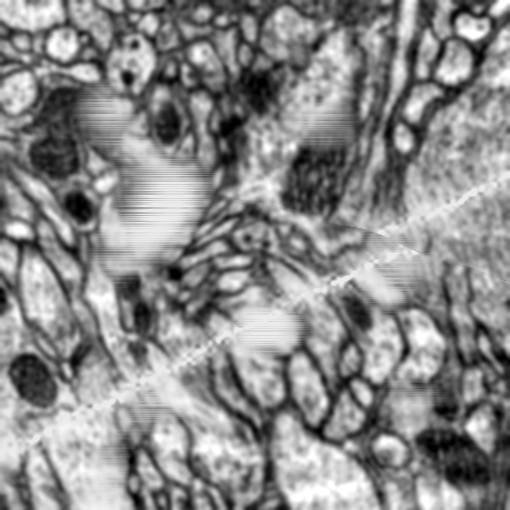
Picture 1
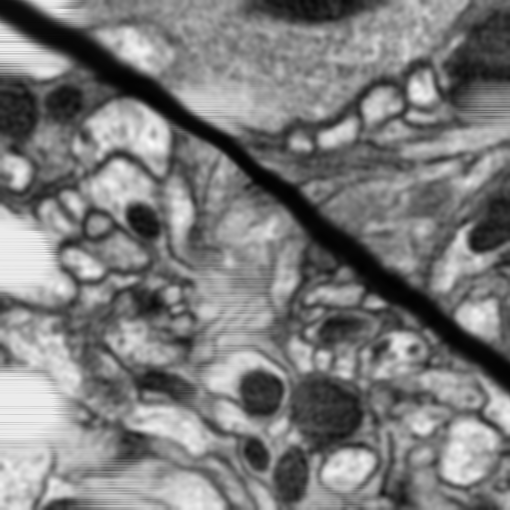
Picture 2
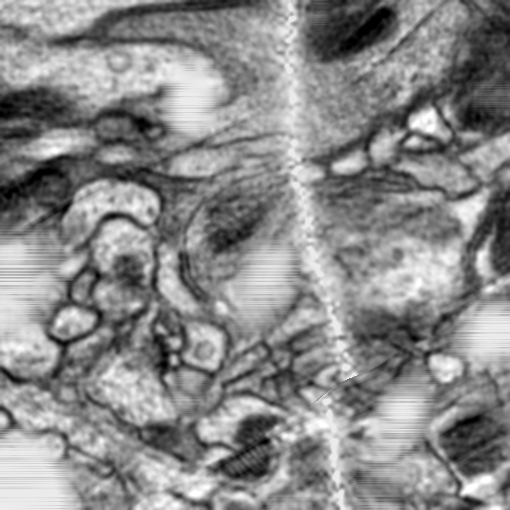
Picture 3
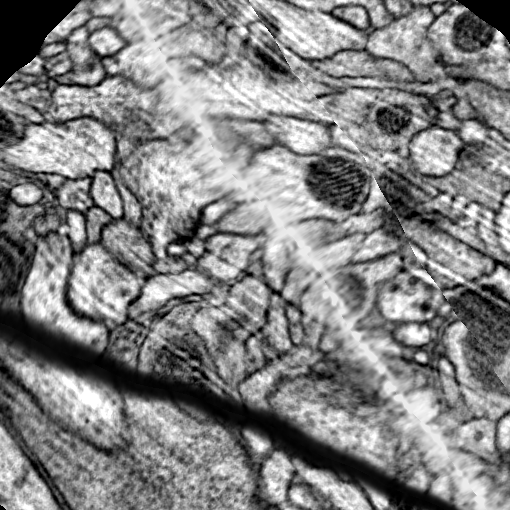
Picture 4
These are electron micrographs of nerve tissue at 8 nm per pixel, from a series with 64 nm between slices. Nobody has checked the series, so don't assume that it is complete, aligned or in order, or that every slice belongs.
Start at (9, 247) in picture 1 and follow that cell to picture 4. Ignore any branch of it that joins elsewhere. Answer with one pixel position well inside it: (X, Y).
(358, 15)

